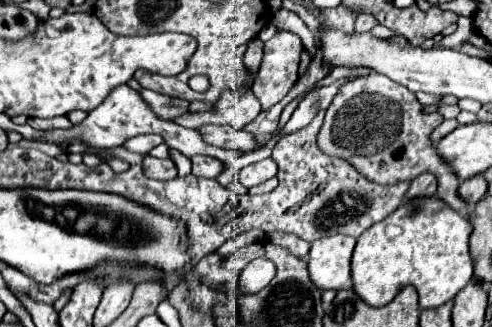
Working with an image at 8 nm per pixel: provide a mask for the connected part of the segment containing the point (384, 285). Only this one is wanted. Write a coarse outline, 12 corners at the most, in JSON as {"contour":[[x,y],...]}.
{"contour":[[437,198],[365,230],[355,294],[421,310],[473,280],[471,224]]}

